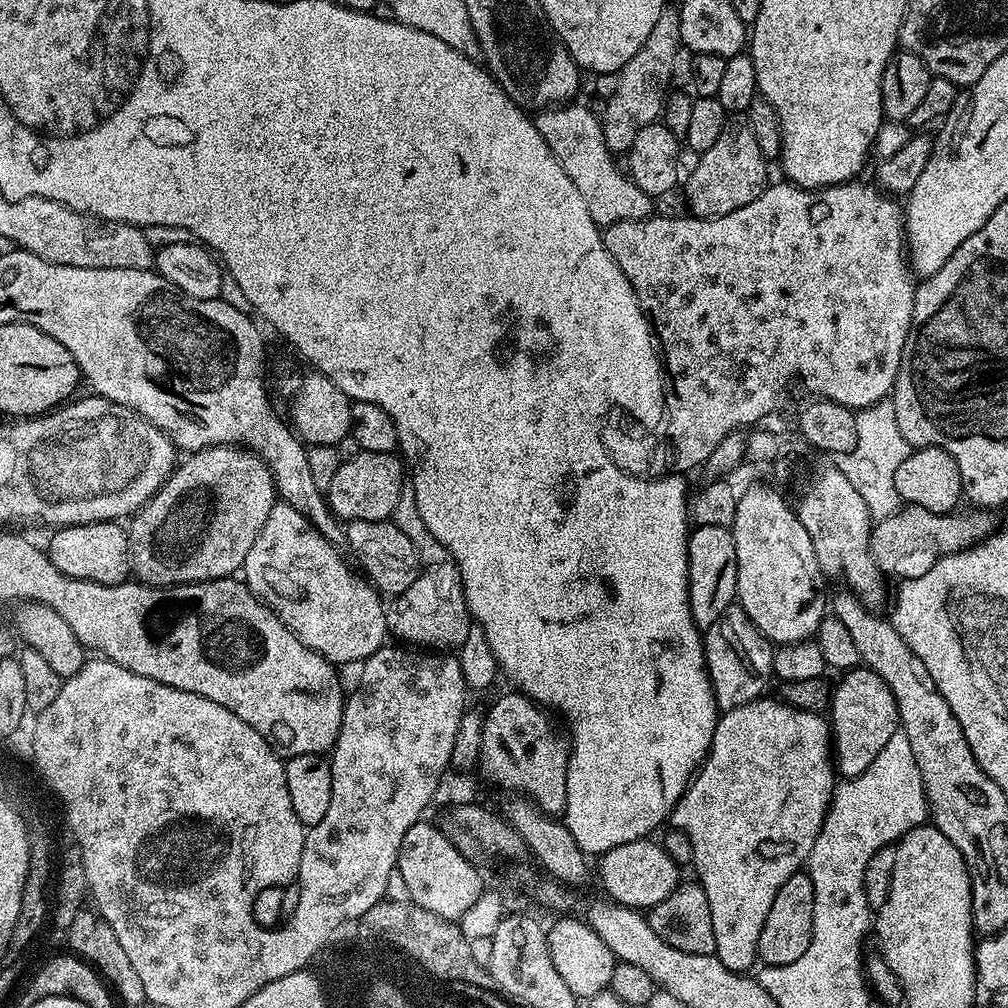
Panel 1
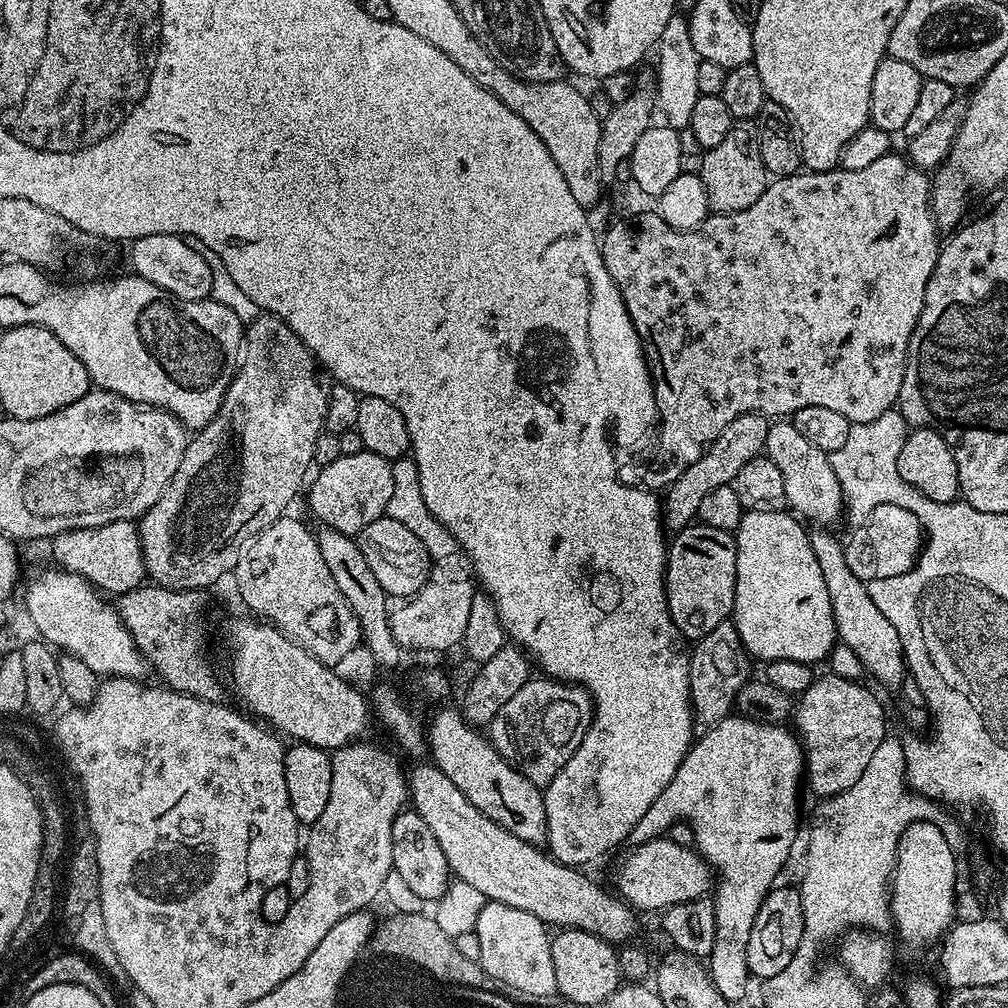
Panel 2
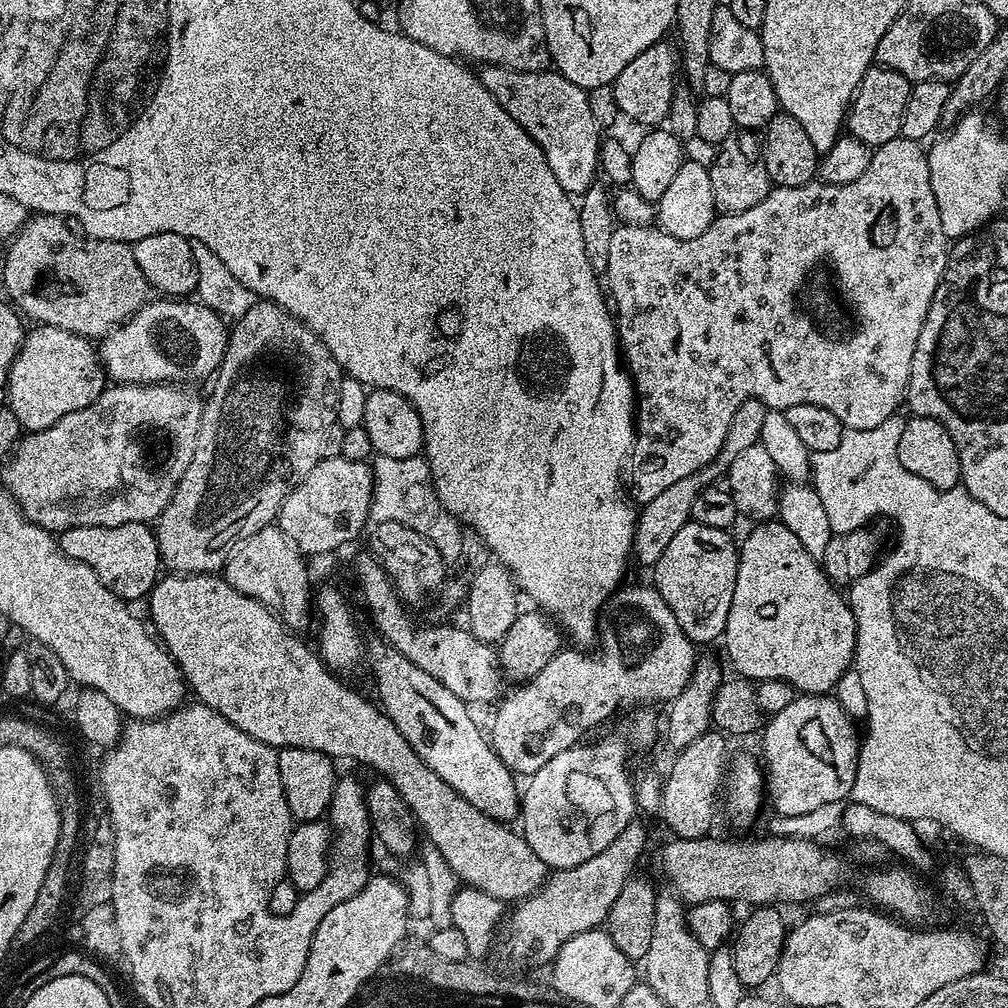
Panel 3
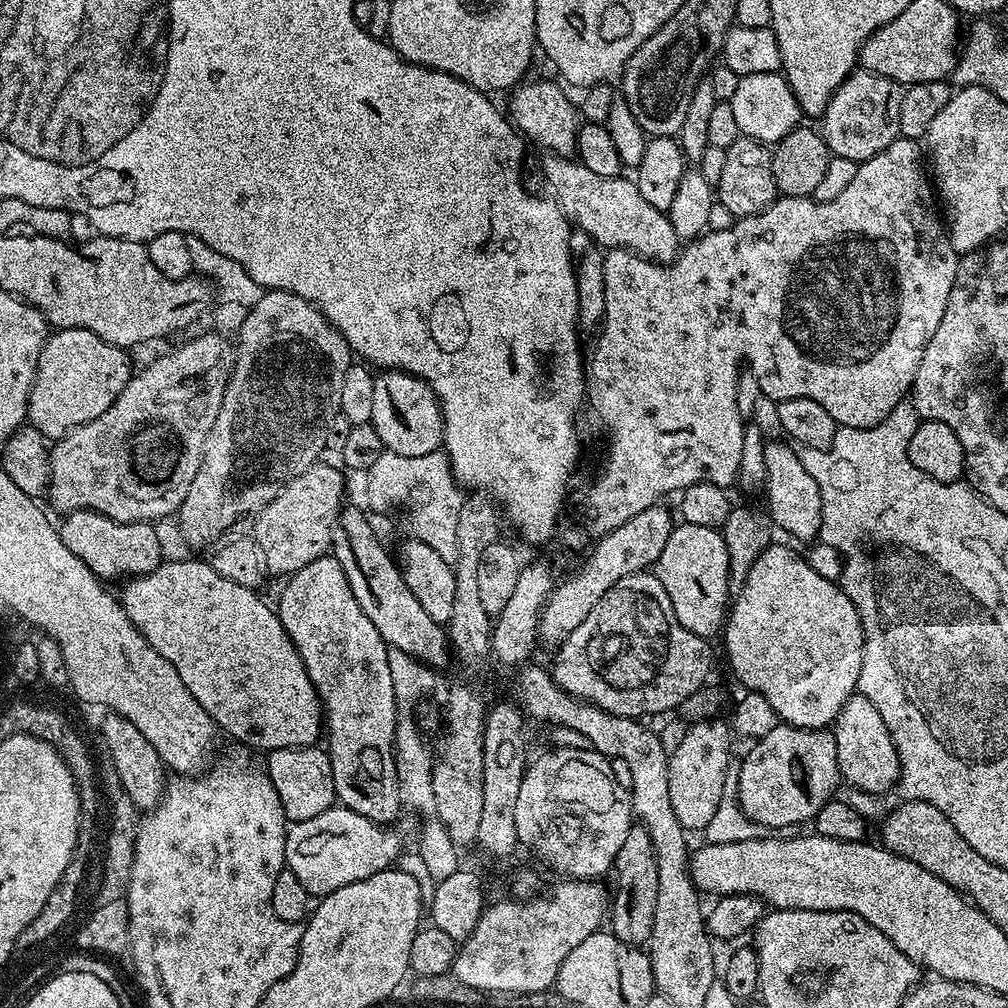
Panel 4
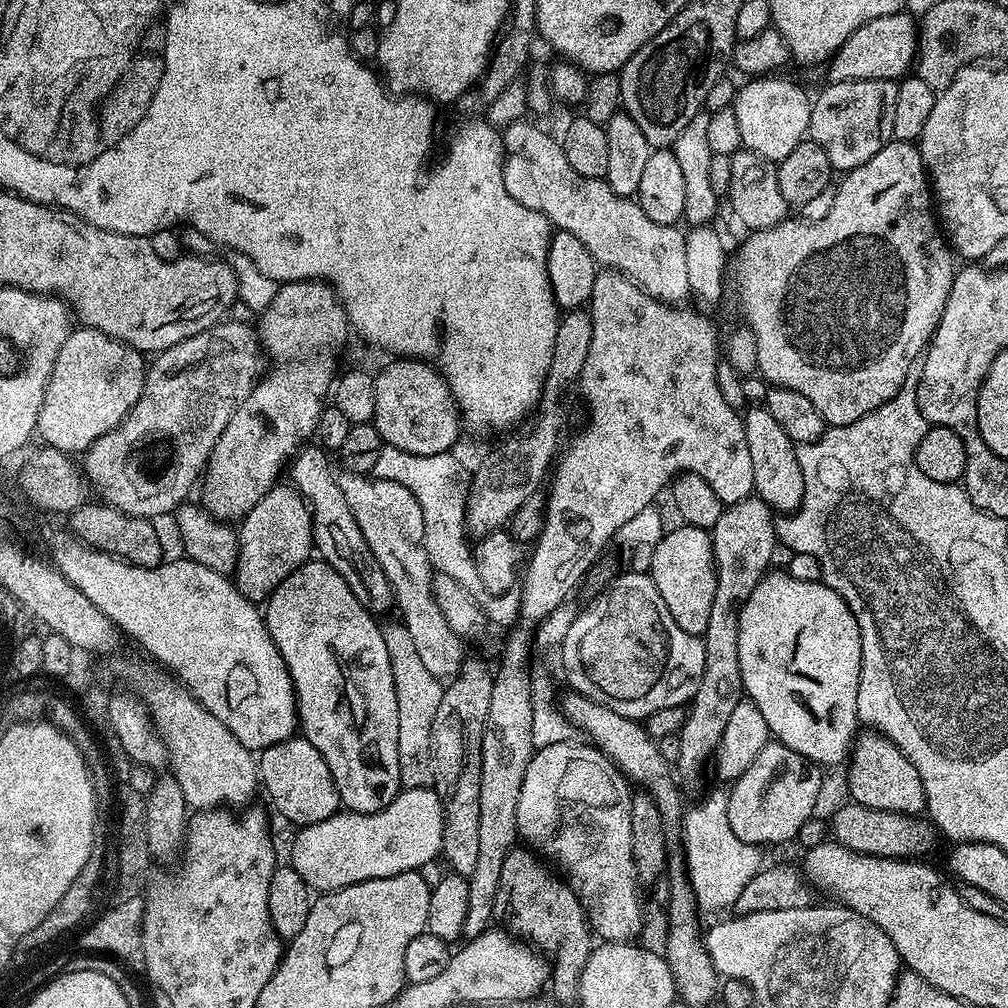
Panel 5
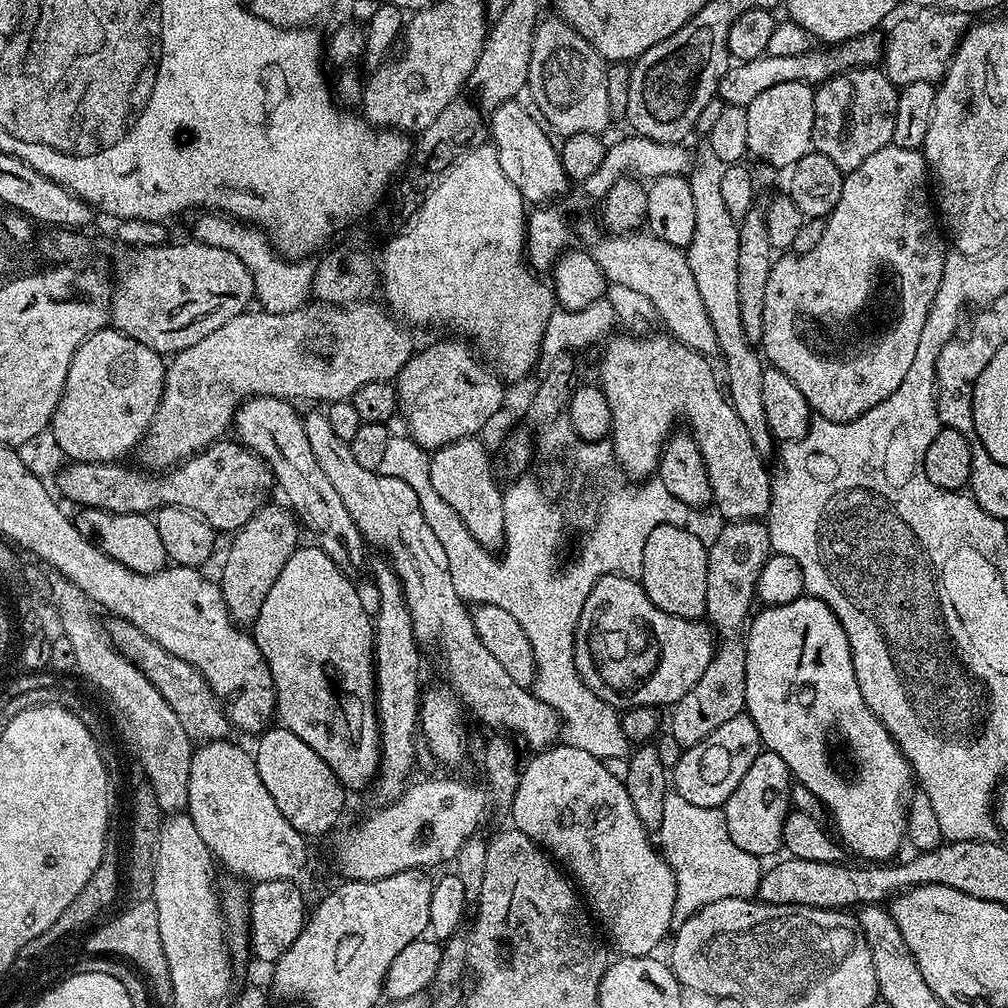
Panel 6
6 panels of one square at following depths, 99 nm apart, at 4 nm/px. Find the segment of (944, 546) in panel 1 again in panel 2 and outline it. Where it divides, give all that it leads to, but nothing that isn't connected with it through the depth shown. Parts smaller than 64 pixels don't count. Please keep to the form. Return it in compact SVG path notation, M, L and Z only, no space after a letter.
M893 504L874 506L864 523L855 525L851 530L853 532L849 534L848 540L846 536L843 541L846 566L850 568L851 573L865 582L906 574L906 570L915 566L916 558L926 539L918 518L910 514L910 510Z

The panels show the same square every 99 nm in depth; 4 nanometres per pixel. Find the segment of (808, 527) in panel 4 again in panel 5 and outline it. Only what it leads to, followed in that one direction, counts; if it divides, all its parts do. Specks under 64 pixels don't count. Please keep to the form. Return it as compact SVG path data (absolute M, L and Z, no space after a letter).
M767 406L749 407L749 412L743 413L742 419L746 430L746 446L750 446L750 462L754 469L754 492L765 500L773 513L791 514L800 507L804 497L802 482L802 466L798 466L797 445L778 426L774 414L770 414Z

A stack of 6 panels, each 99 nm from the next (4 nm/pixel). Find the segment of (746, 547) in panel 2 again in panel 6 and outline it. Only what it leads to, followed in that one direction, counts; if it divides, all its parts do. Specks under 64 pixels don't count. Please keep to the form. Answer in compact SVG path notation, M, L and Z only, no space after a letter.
M810 595L799 596L794 602L785 604L769 604L761 607L759 611L751 617L750 623L746 628L746 643L748 653L746 654L746 698L744 699L744 712L752 719L754 726L758 726L760 743L765 749L782 758L786 766L792 772L795 783L806 786L810 794L814 794L823 802L827 815L832 816L836 823L836 832L840 835L840 840L856 856L861 856L864 862L888 862L893 859L892 856L900 848L900 843L905 843L908 830L908 809L910 807L910 797L914 791L914 771L907 757L900 751L896 745L896 739L893 738L882 726L882 722L866 706L866 698L862 698L862 690L858 690L858 678L854 670L852 661L852 651L846 630L842 630L842 622L818 598Z

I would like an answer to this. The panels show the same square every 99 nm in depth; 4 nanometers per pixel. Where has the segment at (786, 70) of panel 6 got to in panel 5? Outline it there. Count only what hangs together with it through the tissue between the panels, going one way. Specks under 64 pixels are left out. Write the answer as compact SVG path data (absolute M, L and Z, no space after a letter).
M901 10L894 14L886 14L882 18L874 18L866 26L858 26L846 42L842 42L840 49L827 61L828 84L837 84L843 80L894 80L909 75L913 71L916 58L916 41L918 39L918 24L915 19L907 16L907 11Z

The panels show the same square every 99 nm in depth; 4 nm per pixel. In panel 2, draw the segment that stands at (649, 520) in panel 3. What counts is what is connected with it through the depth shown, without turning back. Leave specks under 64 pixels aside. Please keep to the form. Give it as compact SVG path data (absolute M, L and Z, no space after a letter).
M747 412L734 418L719 434L715 442L708 447L702 458L692 462L687 468L680 471L678 478L672 480L662 498L662 515L665 527L671 533L677 533L696 520L699 503L710 491L719 486L732 484L740 470L764 452L766 435L769 434L770 420L764 413Z

